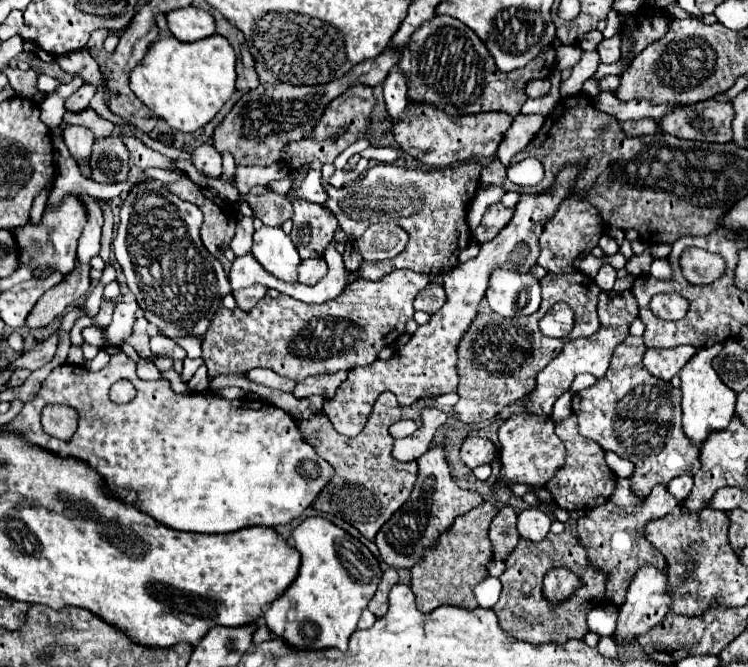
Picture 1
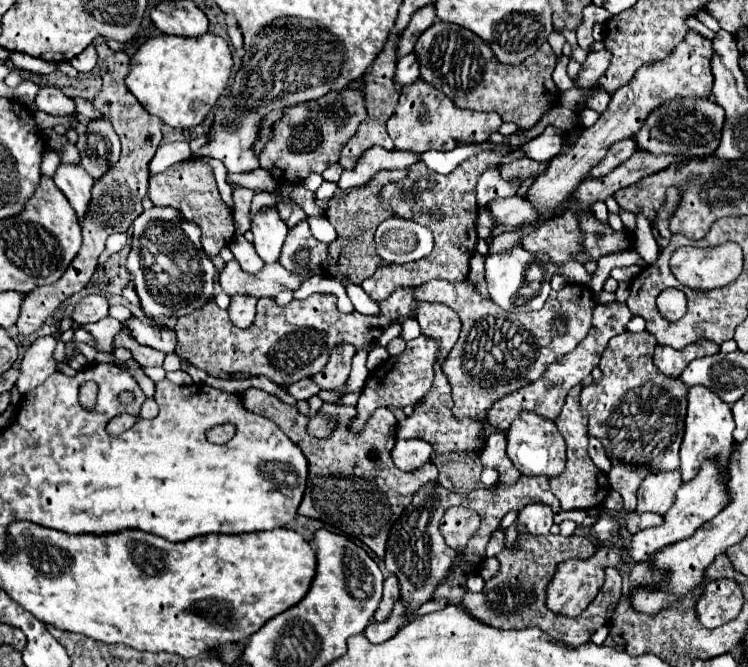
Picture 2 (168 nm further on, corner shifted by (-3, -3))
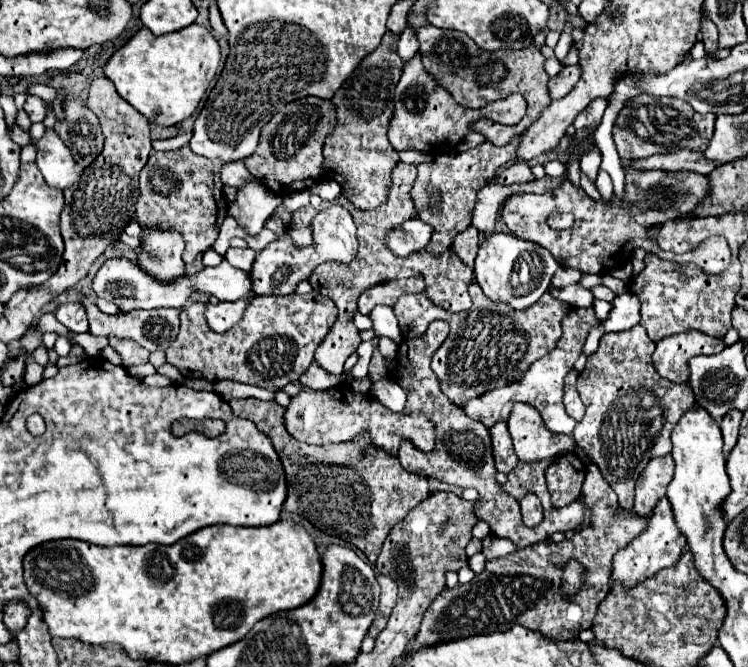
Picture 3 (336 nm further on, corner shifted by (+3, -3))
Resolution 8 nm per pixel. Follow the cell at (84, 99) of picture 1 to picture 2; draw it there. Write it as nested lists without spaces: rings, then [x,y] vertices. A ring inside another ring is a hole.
[[[46,86],[40,88],[36,96],[36,108],[42,112],[48,112],[52,116],[70,116],[76,112],[76,102],[68,98],[60,88],[56,86]]]

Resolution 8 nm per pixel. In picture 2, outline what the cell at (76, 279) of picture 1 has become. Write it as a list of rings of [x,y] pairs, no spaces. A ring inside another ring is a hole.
[[[100,36],[96,38],[96,52],[98,52],[98,64],[100,64],[100,78],[104,80],[104,86],[100,90],[100,94],[94,98],[94,106],[108,116],[108,120],[112,122],[116,134],[122,140],[122,156],[120,162],[114,164],[104,178],[100,178],[94,188],[92,188],[92,204],[90,210],[86,214],[86,218],[80,222],[82,226],[82,248],[78,252],[78,256],[72,260],[72,264],[68,266],[68,270],[64,272],[64,276],[52,284],[52,286],[40,286],[32,292],[28,292],[24,296],[22,302],[22,312],[20,318],[16,322],[18,332],[28,336],[34,334],[36,330],[40,330],[40,326],[46,322],[48,316],[54,314],[54,310],[58,310],[58,306],[70,298],[72,294],[80,292],[86,288],[86,284],[90,282],[92,274],[96,272],[96,264],[98,264],[98,256],[104,250],[106,238],[114,232],[126,232],[134,218],[142,212],[142,198],[148,190],[148,164],[152,160],[152,156],[156,154],[156,148],[162,140],[160,134],[160,126],[162,122],[148,114],[142,104],[136,100],[136,96],[132,96],[126,88],[124,78],[128,76],[128,70],[132,68],[130,64],[130,56],[126,52],[114,52],[108,48],[106,38]]]

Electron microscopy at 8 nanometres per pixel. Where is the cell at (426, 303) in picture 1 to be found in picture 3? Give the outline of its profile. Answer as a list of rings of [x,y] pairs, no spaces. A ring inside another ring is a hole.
[[[434,320],[428,326],[424,336],[404,340],[398,348],[398,384],[406,390],[406,396],[408,396],[404,412],[420,410],[420,412],[428,414],[436,424],[436,446],[434,446],[434,450],[430,454],[424,454],[424,452],[416,450],[414,446],[402,446],[398,452],[400,464],[408,472],[420,470],[420,474],[426,478],[436,478],[440,482],[446,482],[446,484],[452,484],[458,488],[476,488],[480,494],[476,500],[476,506],[474,506],[476,518],[484,520],[496,538],[506,538],[506,540],[514,542],[518,550],[526,548],[530,544],[542,542],[542,540],[550,538],[550,534],[554,534],[554,532],[566,532],[566,530],[576,528],[584,516],[584,506],[580,502],[572,502],[570,506],[544,512],[544,520],[534,528],[524,526],[524,522],[520,518],[518,502],[514,498],[510,498],[510,494],[506,494],[500,488],[500,484],[496,482],[492,440],[490,440],[488,428],[482,422],[468,418],[460,406],[454,406],[442,394],[438,378],[430,370],[430,358],[432,358],[434,350],[446,340],[448,330],[450,330],[448,322]]]

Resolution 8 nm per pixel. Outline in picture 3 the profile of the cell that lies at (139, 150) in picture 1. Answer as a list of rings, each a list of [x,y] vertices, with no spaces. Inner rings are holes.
[[[188,144],[174,152],[152,152],[140,174],[140,198],[136,202],[136,222],[142,230],[164,228],[178,230],[186,242],[182,258],[192,264],[218,238],[220,224],[226,218],[228,204],[222,196],[220,164],[196,156]]]

